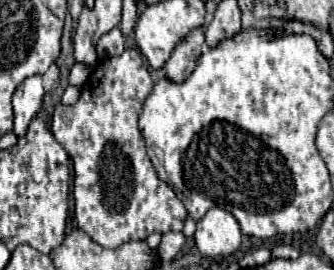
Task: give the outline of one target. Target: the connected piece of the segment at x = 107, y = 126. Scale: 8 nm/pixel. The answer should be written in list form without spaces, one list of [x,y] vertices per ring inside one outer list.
[[[125,49],[121,55],[103,59],[91,71],[89,79],[81,87],[81,97],[75,105],[57,105],[51,121],[53,137],[61,143],[73,161],[75,169],[75,221],[77,225],[101,247],[119,247],[127,241],[145,241],[151,233],[183,231],[187,211],[177,199],[175,191],[157,179],[151,159],[145,153],[145,141],[137,127],[137,117],[149,89],[153,87],[151,75],[137,49]]]

